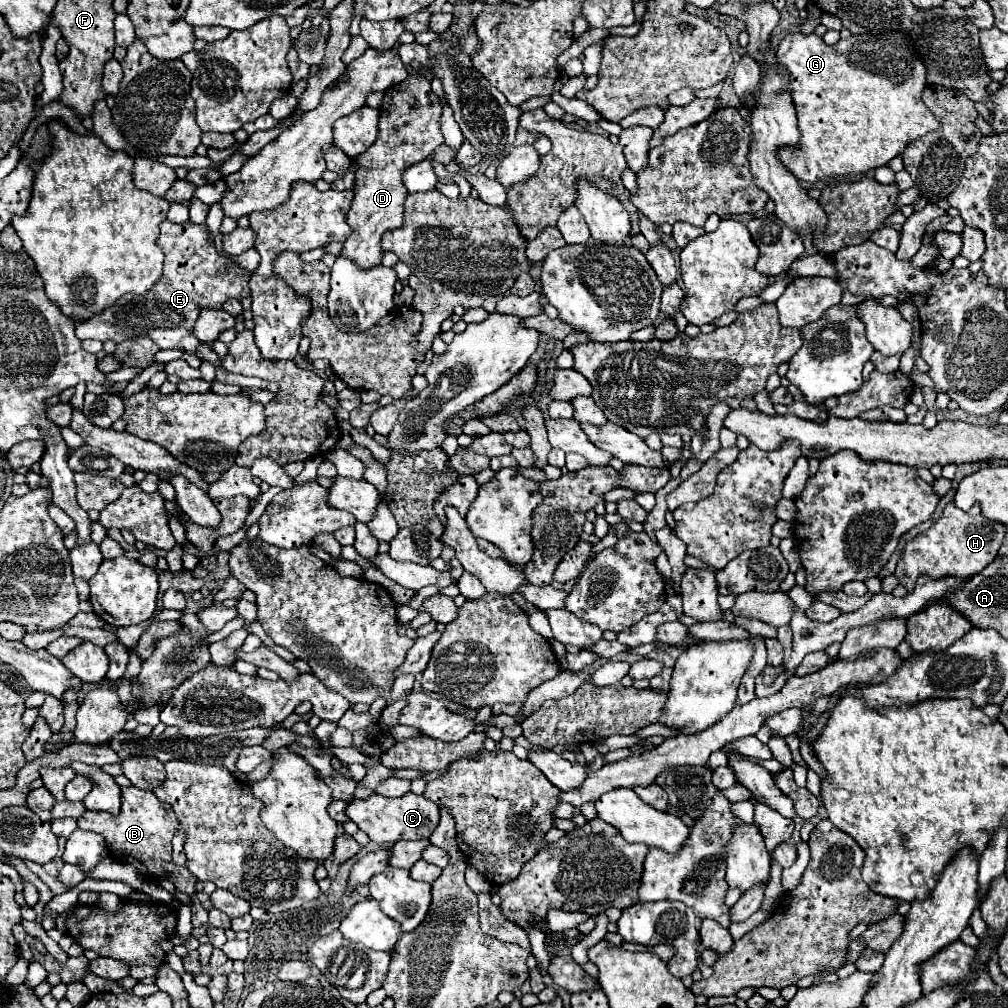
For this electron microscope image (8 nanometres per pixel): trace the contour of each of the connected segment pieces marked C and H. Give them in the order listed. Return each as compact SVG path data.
M405 793L405 797L399 799L391 799L391 797L383 797L383 795L371 795L363 801L353 799L349 803L349 807L345 809L345 815L361 829L369 835L369 839L381 847L393 845L401 839L429 839L431 833L435 831L435 827L439 825L439 809L437 805L433 805L431 801L425 801L423 795L415 795L415 793Z
M947 503L943 515L931 525L931 529L919 533L903 547L903 555L897 563L895 577L909 593L913 591L919 575L927 575L931 579L943 579L943 577L969 579L981 573L997 557L1003 537L1005 537L1005 527L993 521L991 523L985 521L979 505L973 505L969 511L961 511L953 503Z

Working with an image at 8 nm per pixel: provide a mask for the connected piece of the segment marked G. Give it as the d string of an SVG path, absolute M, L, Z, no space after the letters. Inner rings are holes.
M891 31L891 33L881 33L881 35L873 35L873 33L863 33L863 35L851 35L847 39L839 39L835 45L827 45L821 37L817 37L815 33L811 35L801 35L801 33L789 33L777 49L777 61L789 71L791 75L791 83L789 83L789 91L793 93L793 101L797 107L797 121L799 121L799 131L801 131L801 139L799 139L799 149L785 153L785 149L781 151L781 159L787 165L789 171L793 171L793 175L803 181L803 183L815 183L815 181L841 181L847 177L859 177L865 175L867 171L873 171L877 167L887 165L893 157L901 155L905 151L905 147L909 143L913 143L915 139L941 129L941 123L933 117L933 113L925 107L921 95L923 89L927 85L927 67L921 61L913 41L909 35L901 33L901 31Z

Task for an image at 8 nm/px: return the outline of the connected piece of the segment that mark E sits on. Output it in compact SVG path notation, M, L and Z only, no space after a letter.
M161 223L159 247L165 253L165 273L157 285L145 293L145 297L123 297L117 305L105 309L93 317L93 321L75 323L79 339L99 339L99 341L127 341L133 337L147 335L159 349L181 349L185 353L197 355L201 341L193 337L193 327L203 309L221 309L227 299L251 297L249 279L251 271L243 269L233 257L221 255L215 243L209 239L207 225L187 223Z

